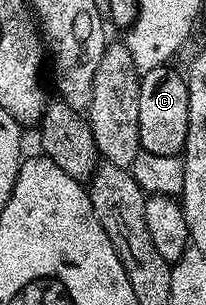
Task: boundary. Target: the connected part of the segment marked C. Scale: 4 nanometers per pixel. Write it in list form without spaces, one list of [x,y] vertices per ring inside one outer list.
[[[164,64],[141,76],[139,86],[139,138],[141,150],[151,154],[181,156],[185,150],[189,125],[189,81]]]

